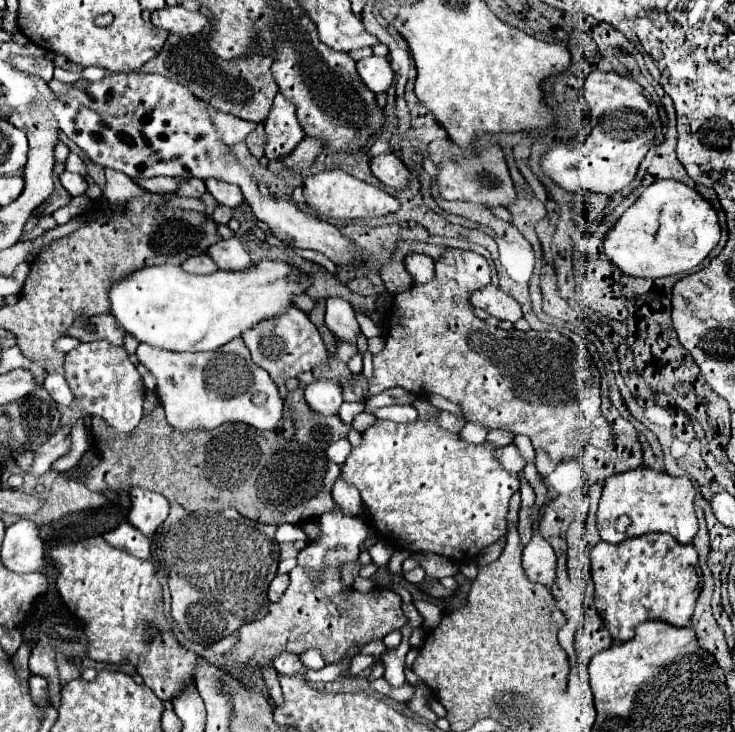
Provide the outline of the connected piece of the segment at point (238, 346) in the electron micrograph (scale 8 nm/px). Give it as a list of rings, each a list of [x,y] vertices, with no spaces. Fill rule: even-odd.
[[[241,337],[229,341],[227,345],[223,345],[217,351],[211,351],[211,353],[169,353],[169,351],[153,349],[149,345],[139,345],[137,347],[137,359],[157,379],[155,393],[159,397],[159,405],[165,409],[169,425],[175,427],[177,431],[215,429],[215,427],[219,427],[221,423],[227,423],[227,421],[229,423],[247,423],[247,425],[251,425],[259,431],[277,431],[279,429],[279,423],[283,419],[283,399],[279,397],[277,385],[271,381],[269,373],[251,361],[249,349],[247,349],[247,345],[243,343]],[[255,393],[267,395],[265,405],[261,405],[261,407],[253,405],[251,397]]]

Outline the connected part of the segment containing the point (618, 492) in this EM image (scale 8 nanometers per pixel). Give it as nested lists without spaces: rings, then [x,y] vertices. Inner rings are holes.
[[[639,467],[633,471],[613,475],[609,477],[609,481],[605,481],[597,509],[599,535],[607,543],[621,543],[626,538],[647,533],[669,533],[675,537],[677,543],[689,545],[697,535],[693,497],[695,489],[687,477],[673,477],[667,473],[653,471],[649,467]],[[615,528],[620,533],[617,533]]]

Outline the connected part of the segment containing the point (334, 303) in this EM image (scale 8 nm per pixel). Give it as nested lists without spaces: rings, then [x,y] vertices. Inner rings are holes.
[[[327,299],[327,313],[325,313],[325,323],[329,331],[337,339],[345,341],[355,341],[359,333],[359,325],[355,321],[355,311],[353,307],[343,301],[343,299]]]

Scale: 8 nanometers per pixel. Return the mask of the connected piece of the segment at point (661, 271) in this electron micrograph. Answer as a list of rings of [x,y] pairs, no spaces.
[[[657,179],[605,233],[603,253],[623,275],[659,279],[691,273],[717,247],[719,239],[717,211],[699,191],[675,179]]]

